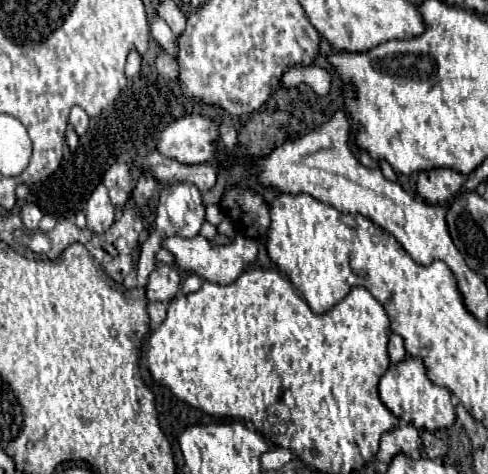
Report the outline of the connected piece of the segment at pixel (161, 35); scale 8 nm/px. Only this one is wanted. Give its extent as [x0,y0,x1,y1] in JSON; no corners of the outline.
[151,16,179,58]

